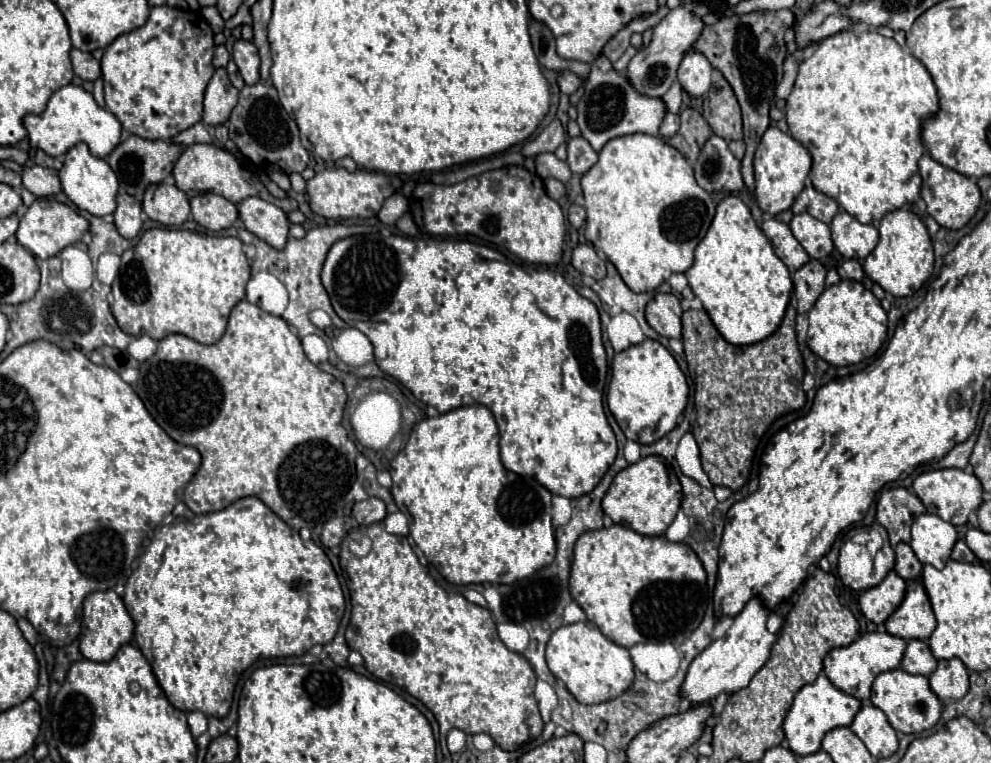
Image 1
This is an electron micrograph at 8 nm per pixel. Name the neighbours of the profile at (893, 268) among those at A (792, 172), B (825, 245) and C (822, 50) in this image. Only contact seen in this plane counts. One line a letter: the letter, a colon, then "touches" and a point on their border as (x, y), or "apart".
A: apart
B: apart
C: touches (889, 212)

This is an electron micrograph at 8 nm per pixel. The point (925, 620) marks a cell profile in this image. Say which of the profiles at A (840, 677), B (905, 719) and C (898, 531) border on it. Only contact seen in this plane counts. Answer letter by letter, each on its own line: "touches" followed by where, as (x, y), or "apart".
A: touches (894, 635)
B: apart
C: apart

